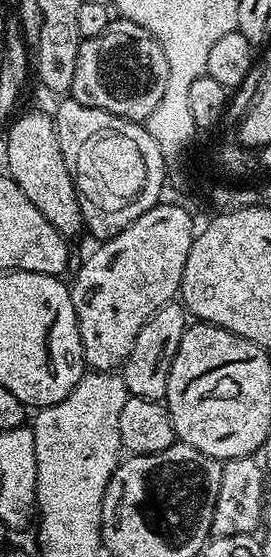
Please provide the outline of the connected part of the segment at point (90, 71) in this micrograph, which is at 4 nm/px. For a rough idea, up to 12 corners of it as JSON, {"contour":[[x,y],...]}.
{"contour":[[113,19],[81,40],[70,97],[144,123],[170,63],[154,34]]}

